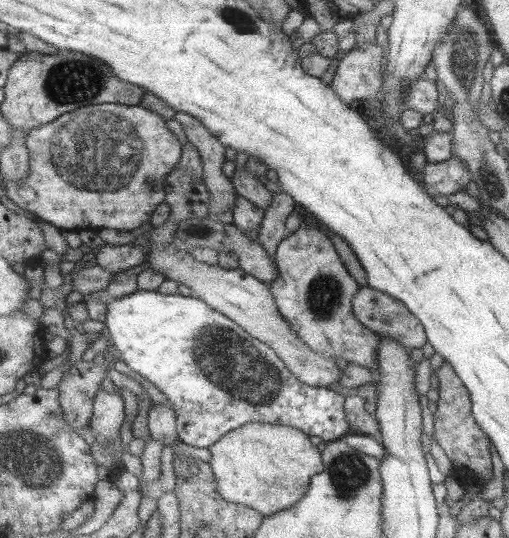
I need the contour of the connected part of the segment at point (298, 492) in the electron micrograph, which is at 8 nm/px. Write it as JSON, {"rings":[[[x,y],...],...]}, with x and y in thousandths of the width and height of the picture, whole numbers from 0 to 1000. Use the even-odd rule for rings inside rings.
{"rings":[[[491,786],[454,801],[415,831],[428,905],[456,935],[499,942],[523,959],[582,942],[605,920],[615,890],[640,875],[635,838],[583,794]]]}

